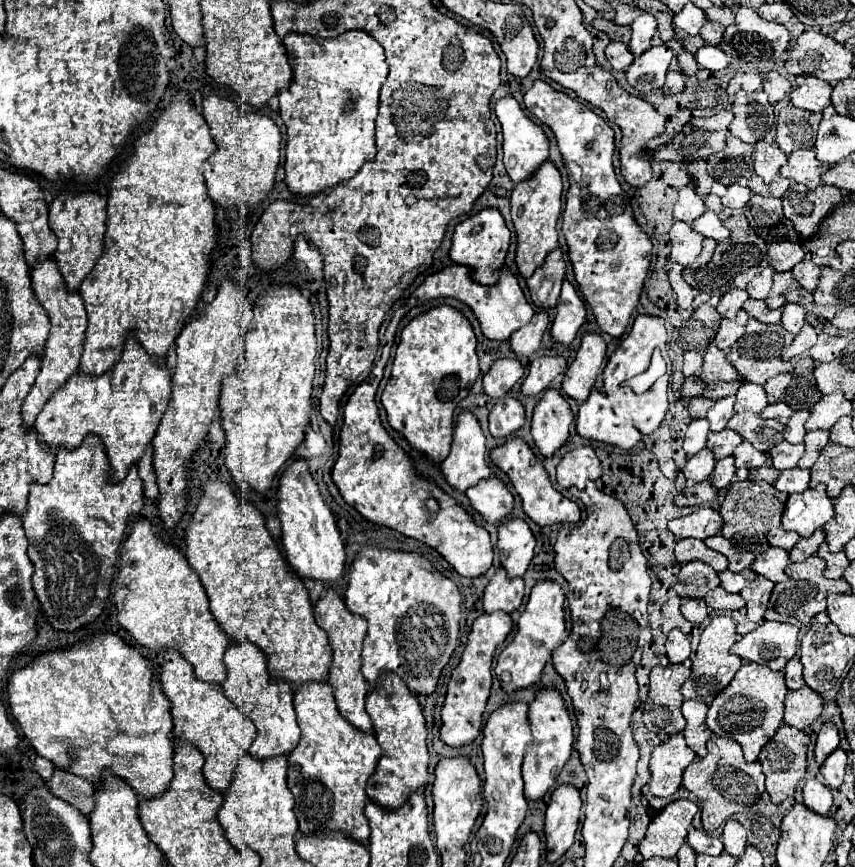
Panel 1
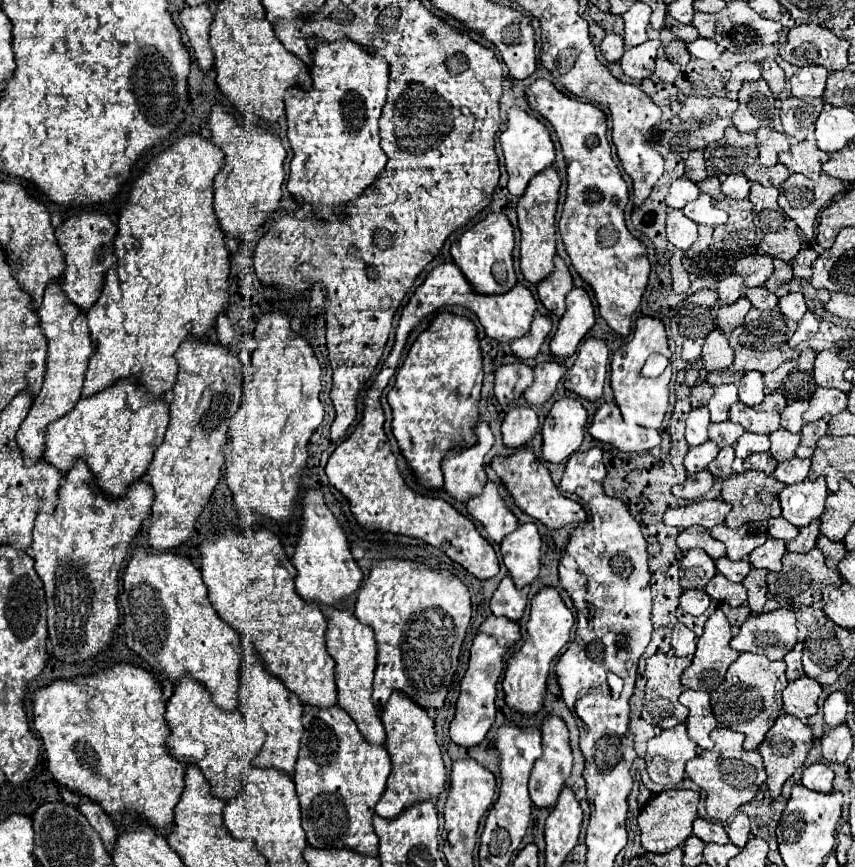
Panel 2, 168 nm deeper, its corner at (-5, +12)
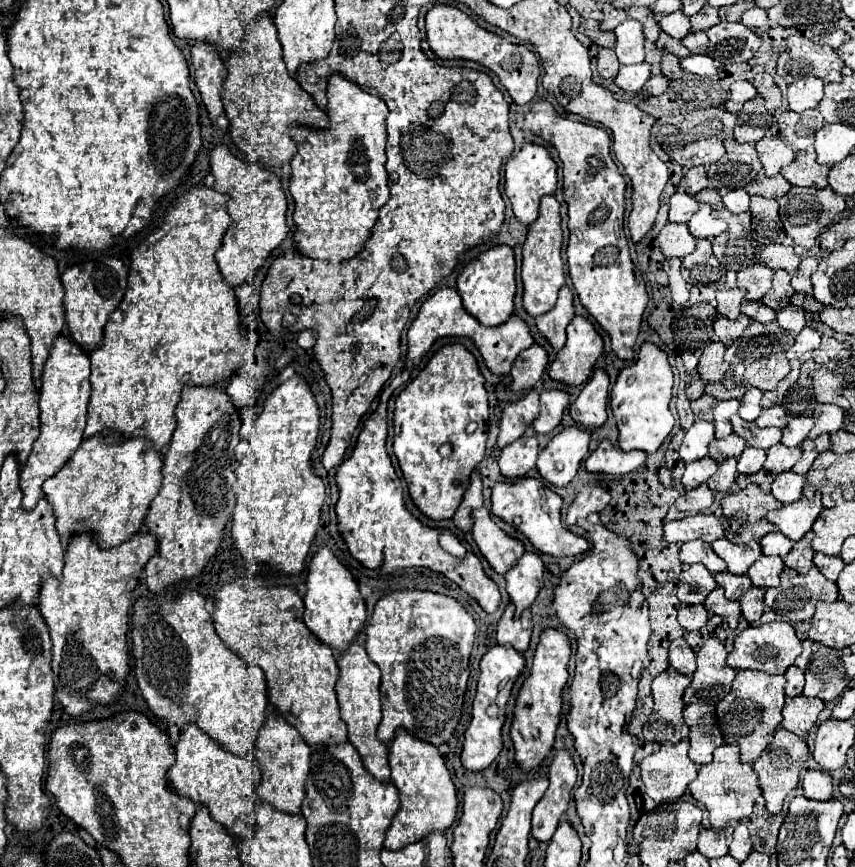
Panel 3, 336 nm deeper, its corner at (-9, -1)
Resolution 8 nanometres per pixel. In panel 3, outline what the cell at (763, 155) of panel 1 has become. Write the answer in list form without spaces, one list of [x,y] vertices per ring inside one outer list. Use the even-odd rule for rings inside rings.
[[[764,137],[756,143],[756,151],[766,175],[778,175],[782,167],[790,165],[794,151],[778,137]]]

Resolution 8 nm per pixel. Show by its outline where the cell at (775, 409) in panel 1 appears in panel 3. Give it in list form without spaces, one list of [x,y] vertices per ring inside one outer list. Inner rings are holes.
[[[772,405],[770,409],[762,409],[760,417],[756,419],[758,427],[784,427],[788,423],[788,415],[780,405]]]

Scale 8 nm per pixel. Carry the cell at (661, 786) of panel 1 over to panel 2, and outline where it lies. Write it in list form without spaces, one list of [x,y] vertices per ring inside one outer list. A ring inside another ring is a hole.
[[[678,724],[662,730],[648,742],[646,770],[652,782],[676,788],[684,780],[684,766],[698,754],[698,746],[688,738],[686,726]]]

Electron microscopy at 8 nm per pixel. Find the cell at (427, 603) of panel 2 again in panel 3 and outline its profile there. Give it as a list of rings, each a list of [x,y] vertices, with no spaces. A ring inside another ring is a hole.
[[[426,589],[392,591],[378,599],[366,623],[366,651],[382,671],[382,721],[378,739],[388,743],[398,727],[440,745],[450,739],[464,703],[468,659],[476,639],[476,621],[452,597]]]

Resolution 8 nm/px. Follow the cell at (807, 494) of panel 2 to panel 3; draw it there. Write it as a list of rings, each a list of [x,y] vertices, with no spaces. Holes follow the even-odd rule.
[[[816,491],[816,495],[812,499],[802,497],[790,505],[784,505],[778,511],[768,513],[766,519],[770,523],[774,523],[778,527],[778,531],[782,531],[786,537],[790,537],[792,541],[798,541],[812,529],[816,517],[824,509],[820,497],[822,497],[820,491]]]

